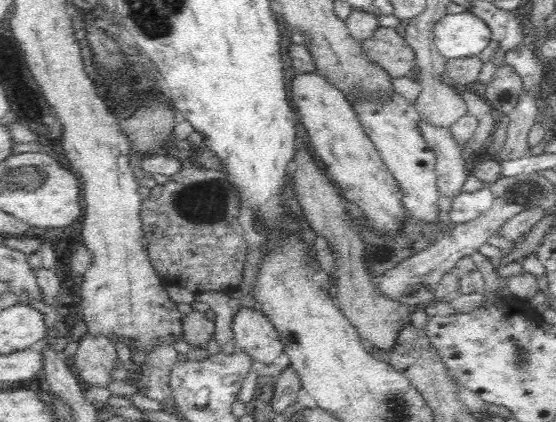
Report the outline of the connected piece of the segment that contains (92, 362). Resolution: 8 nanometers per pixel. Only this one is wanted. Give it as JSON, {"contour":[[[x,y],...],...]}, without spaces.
{"contour":[[[88,333],[79,335],[79,347],[73,357],[78,378],[86,382],[89,388],[100,386],[109,388],[118,379],[113,377],[113,370],[118,367],[116,363],[116,346],[106,336],[93,338]]]}

